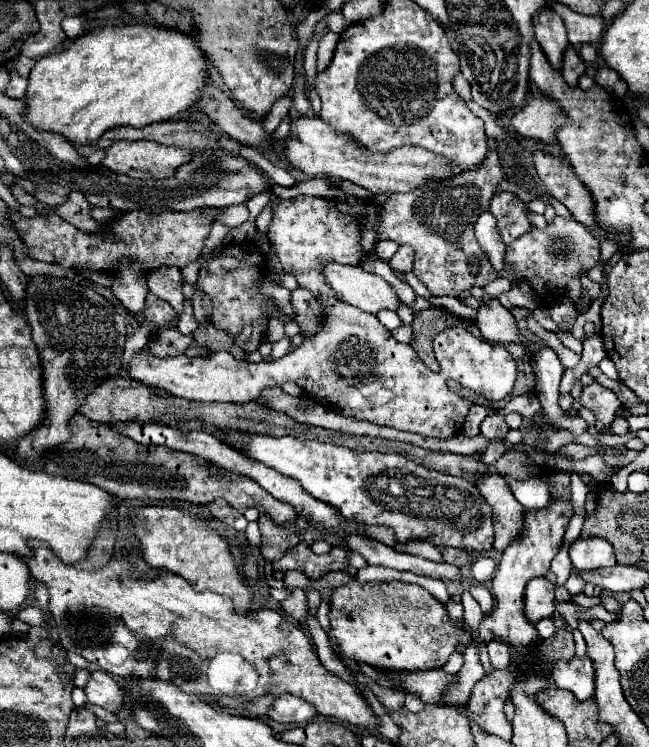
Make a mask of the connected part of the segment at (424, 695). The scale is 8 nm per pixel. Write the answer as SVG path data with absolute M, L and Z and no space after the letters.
M444 670L436 672L404 672L406 692L418 694L426 704L442 704L442 688L454 676L446 674Z

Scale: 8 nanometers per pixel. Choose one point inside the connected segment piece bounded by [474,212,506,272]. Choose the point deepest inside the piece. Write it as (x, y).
(486, 234)

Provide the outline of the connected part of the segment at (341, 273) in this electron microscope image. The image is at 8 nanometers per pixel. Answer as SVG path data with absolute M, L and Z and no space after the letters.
M330 260L322 264L322 274L338 300L364 312L376 314L382 308L396 310L400 304L390 284L376 274L364 272L360 266L342 266Z

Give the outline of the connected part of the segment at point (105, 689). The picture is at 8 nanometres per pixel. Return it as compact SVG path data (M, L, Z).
M94 670L90 672L90 678L84 686L86 698L90 704L102 706L110 712L114 712L116 708L122 706L122 692L120 686L102 670Z

